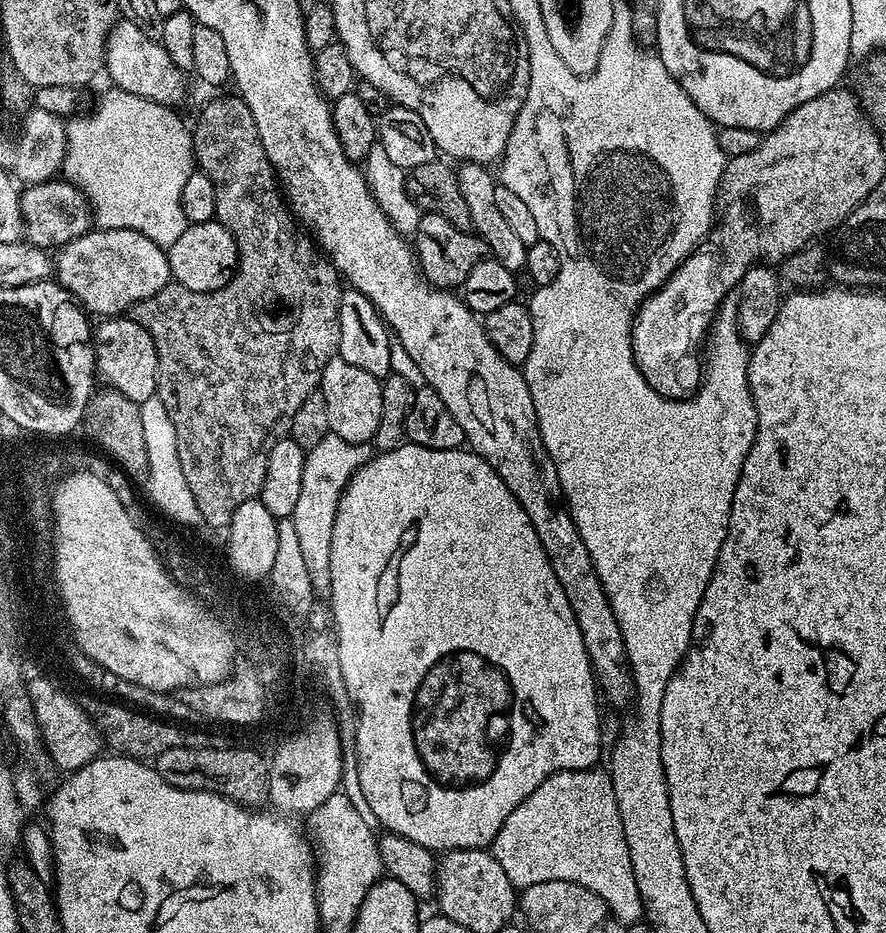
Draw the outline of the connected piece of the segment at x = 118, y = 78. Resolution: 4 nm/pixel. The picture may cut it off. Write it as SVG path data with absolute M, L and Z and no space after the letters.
M120 18L110 30L106 42L104 55L106 76L112 79L111 83L117 88L126 90L130 94L138 94L138 98L153 100L159 104L177 106L184 100L185 73L174 62L170 62L170 54L162 47L159 40L146 38L134 22Z

